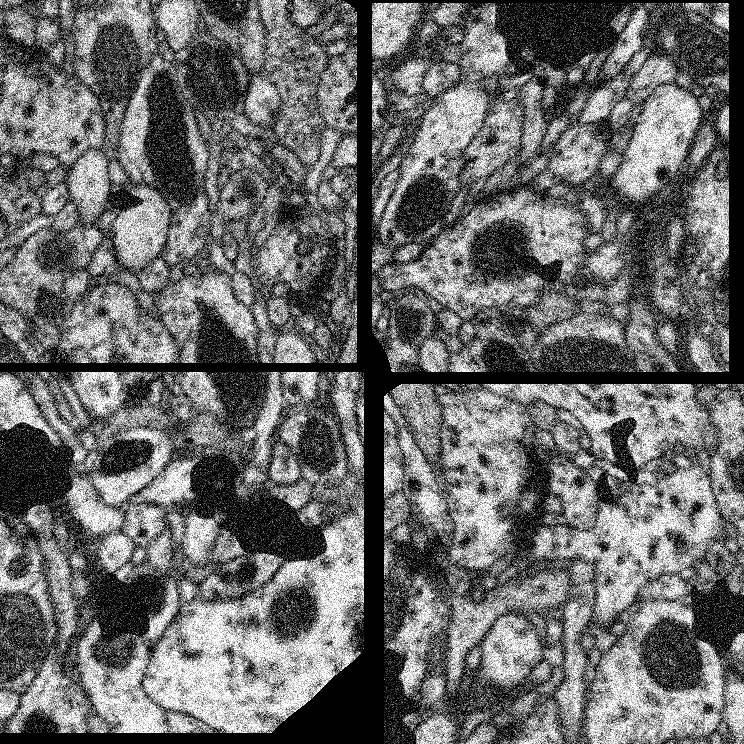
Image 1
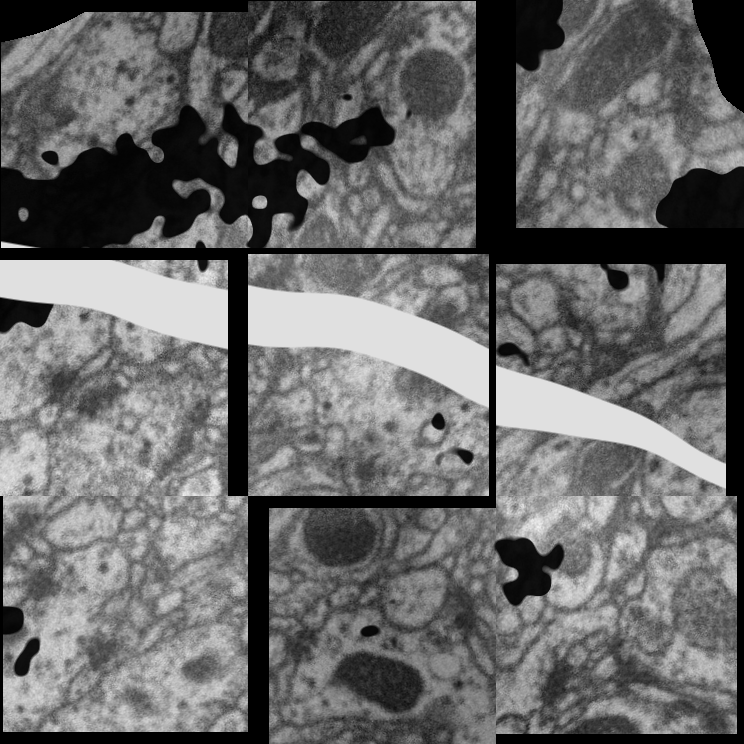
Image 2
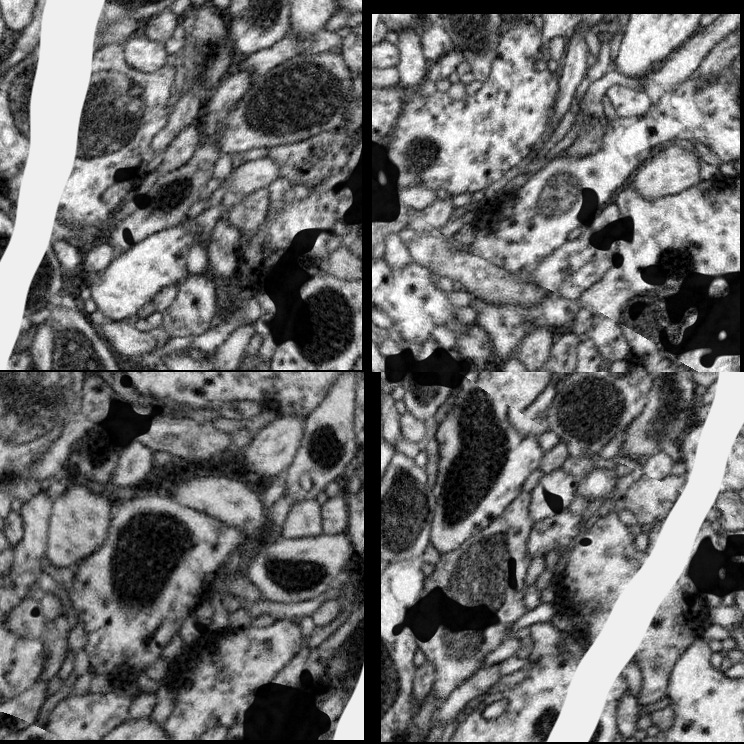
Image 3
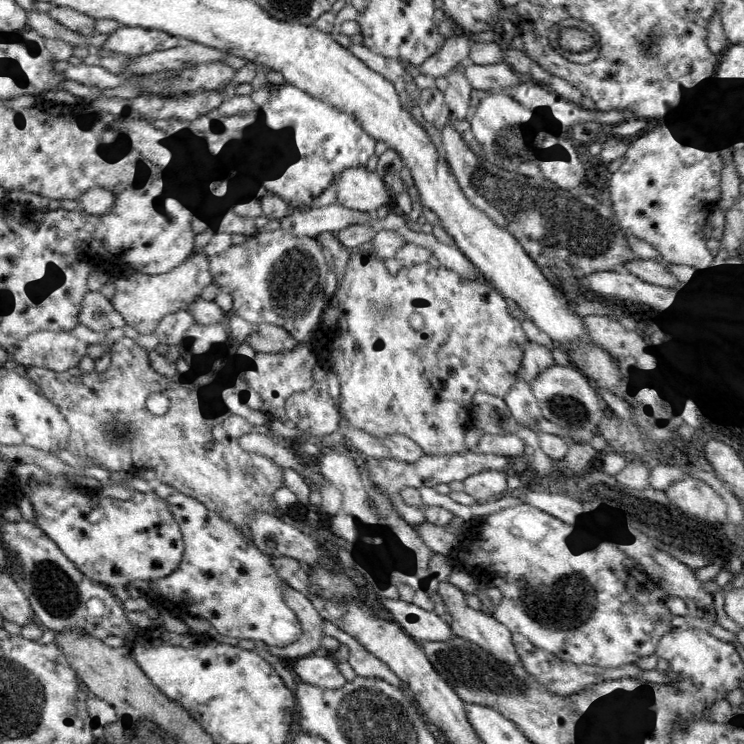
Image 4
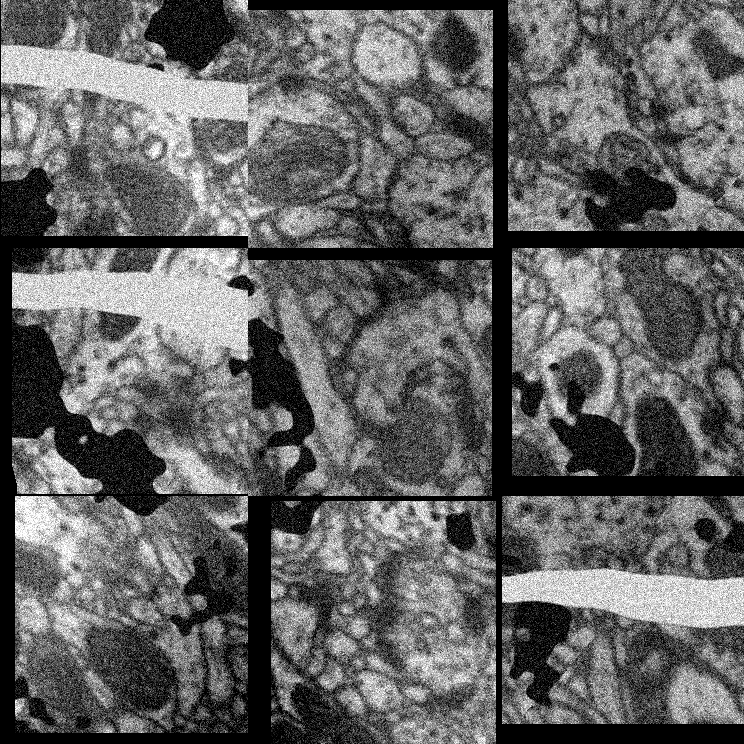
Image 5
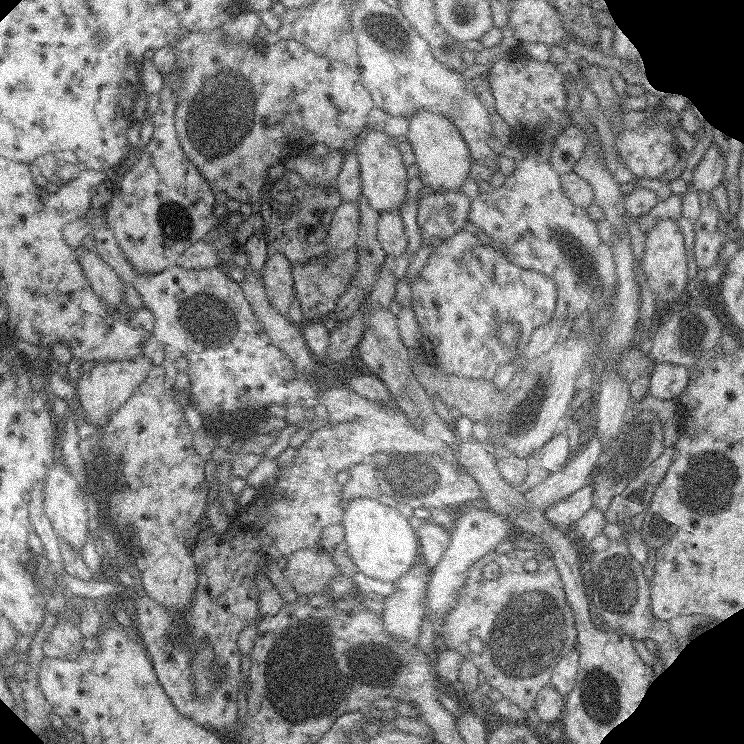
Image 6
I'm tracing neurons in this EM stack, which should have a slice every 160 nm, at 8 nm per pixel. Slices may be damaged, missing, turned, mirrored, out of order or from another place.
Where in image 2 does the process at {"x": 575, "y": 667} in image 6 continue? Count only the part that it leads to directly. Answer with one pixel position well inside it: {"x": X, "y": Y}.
{"x": 645, "y": 91}

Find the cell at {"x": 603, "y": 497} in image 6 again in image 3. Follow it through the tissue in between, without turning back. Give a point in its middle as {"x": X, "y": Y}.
{"x": 304, "y": 518}

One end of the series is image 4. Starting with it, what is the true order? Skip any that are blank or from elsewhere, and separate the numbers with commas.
4, 2, 5, 3, 1, 6

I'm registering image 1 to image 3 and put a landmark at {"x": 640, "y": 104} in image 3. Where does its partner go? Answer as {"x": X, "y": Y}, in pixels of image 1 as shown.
{"x": 430, "y": 89}

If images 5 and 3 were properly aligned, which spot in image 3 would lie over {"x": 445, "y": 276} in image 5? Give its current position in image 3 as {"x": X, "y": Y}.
{"x": 68, "y": 233}

